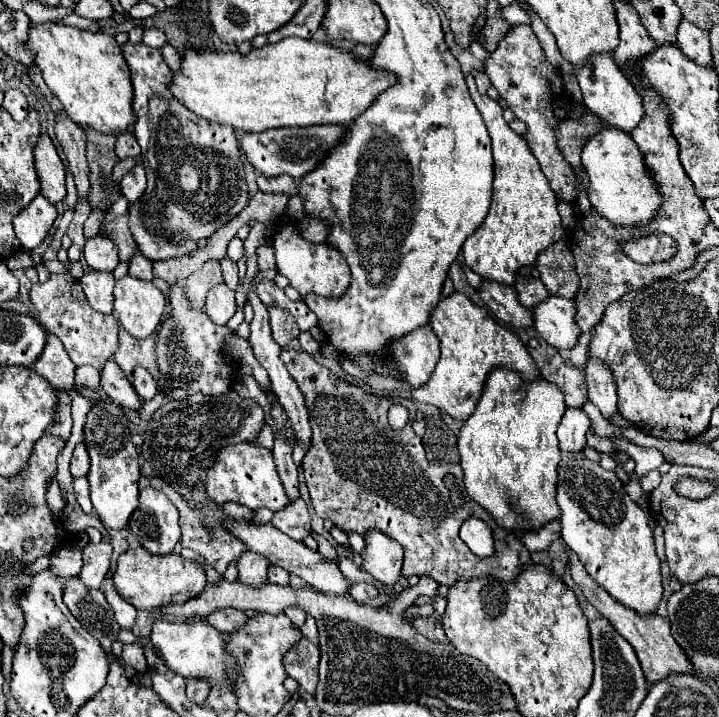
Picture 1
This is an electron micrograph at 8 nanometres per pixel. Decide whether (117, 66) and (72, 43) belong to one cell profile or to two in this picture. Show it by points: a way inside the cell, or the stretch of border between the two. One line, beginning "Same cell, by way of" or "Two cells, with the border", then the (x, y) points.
Same cell, by way of (95, 57)

